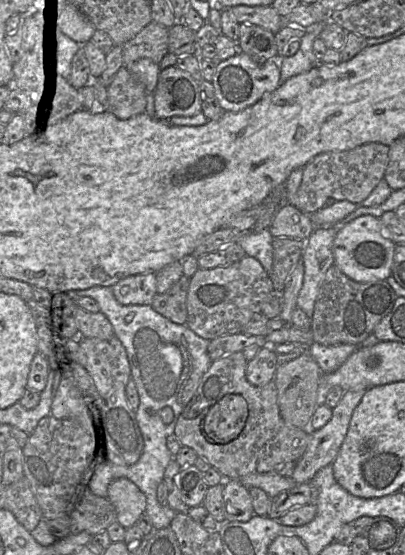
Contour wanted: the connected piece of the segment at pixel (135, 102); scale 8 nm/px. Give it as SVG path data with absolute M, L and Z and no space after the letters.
M123 66L108 86L107 111L121 120L145 113L147 91L132 73Z

